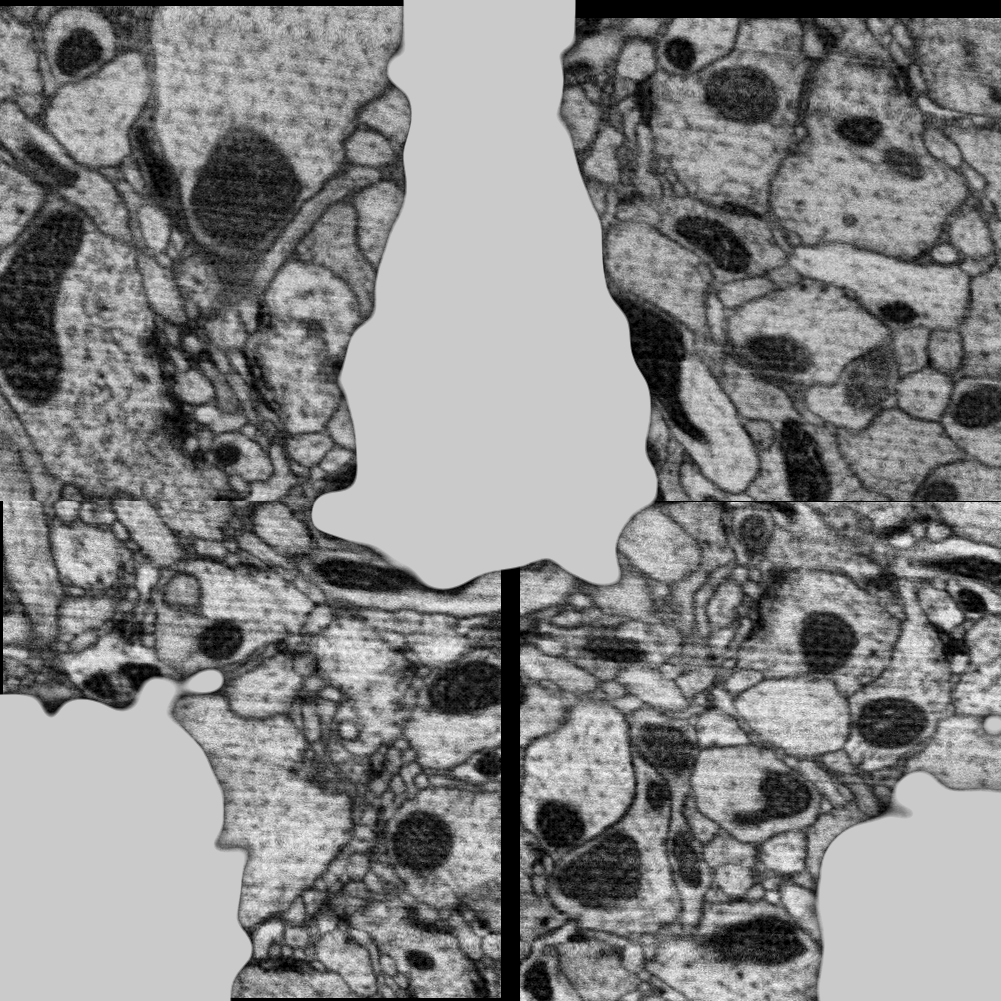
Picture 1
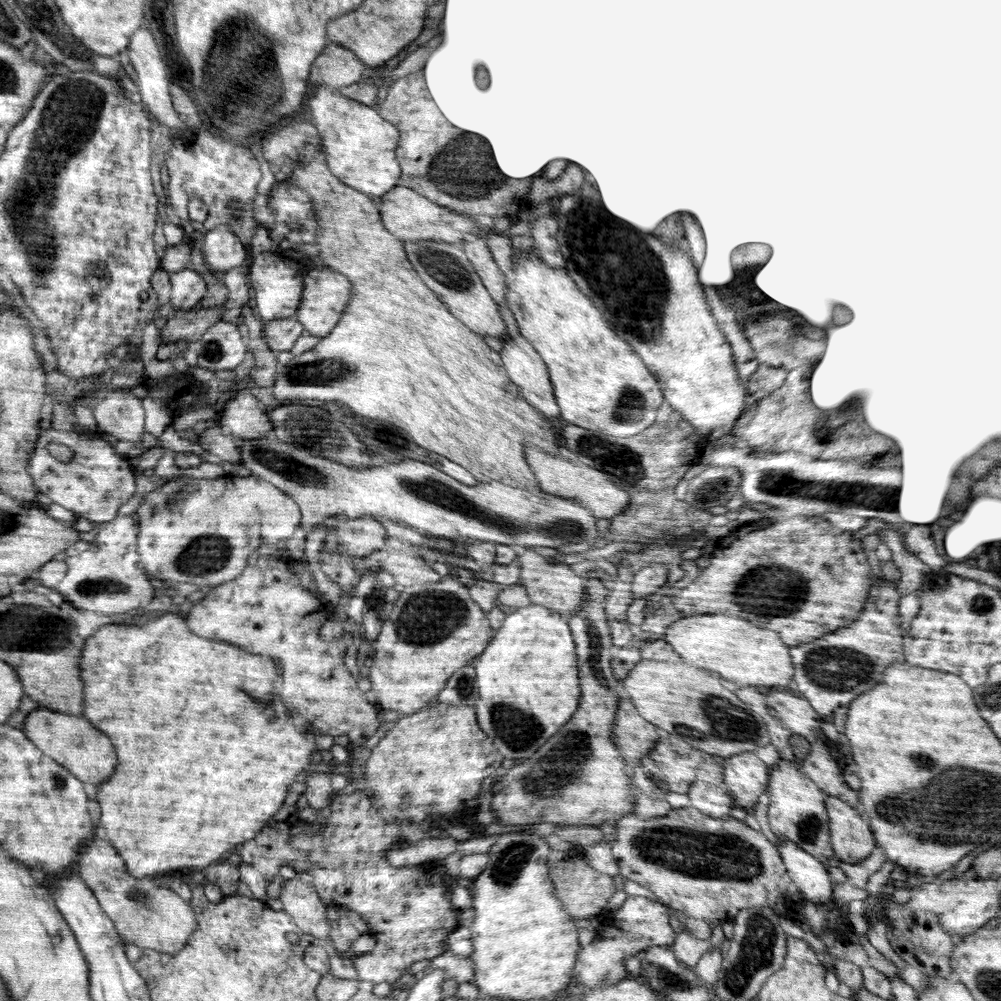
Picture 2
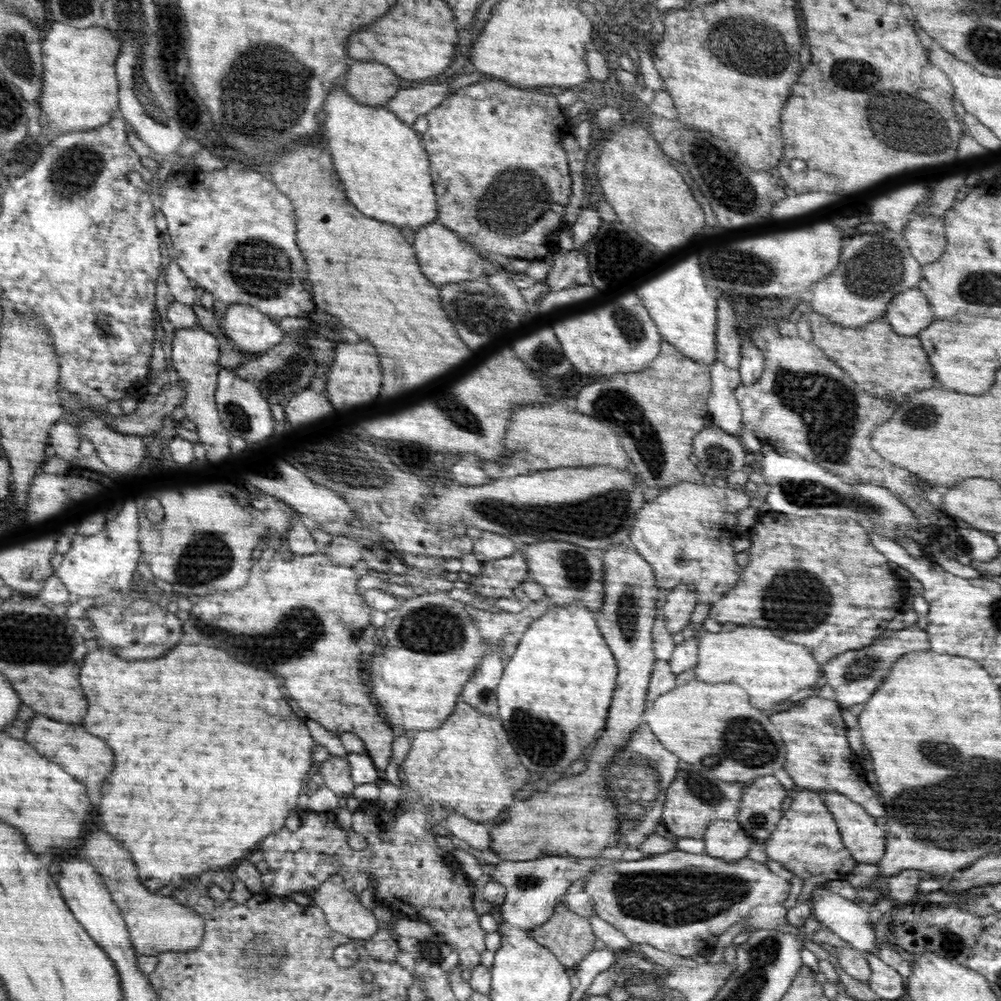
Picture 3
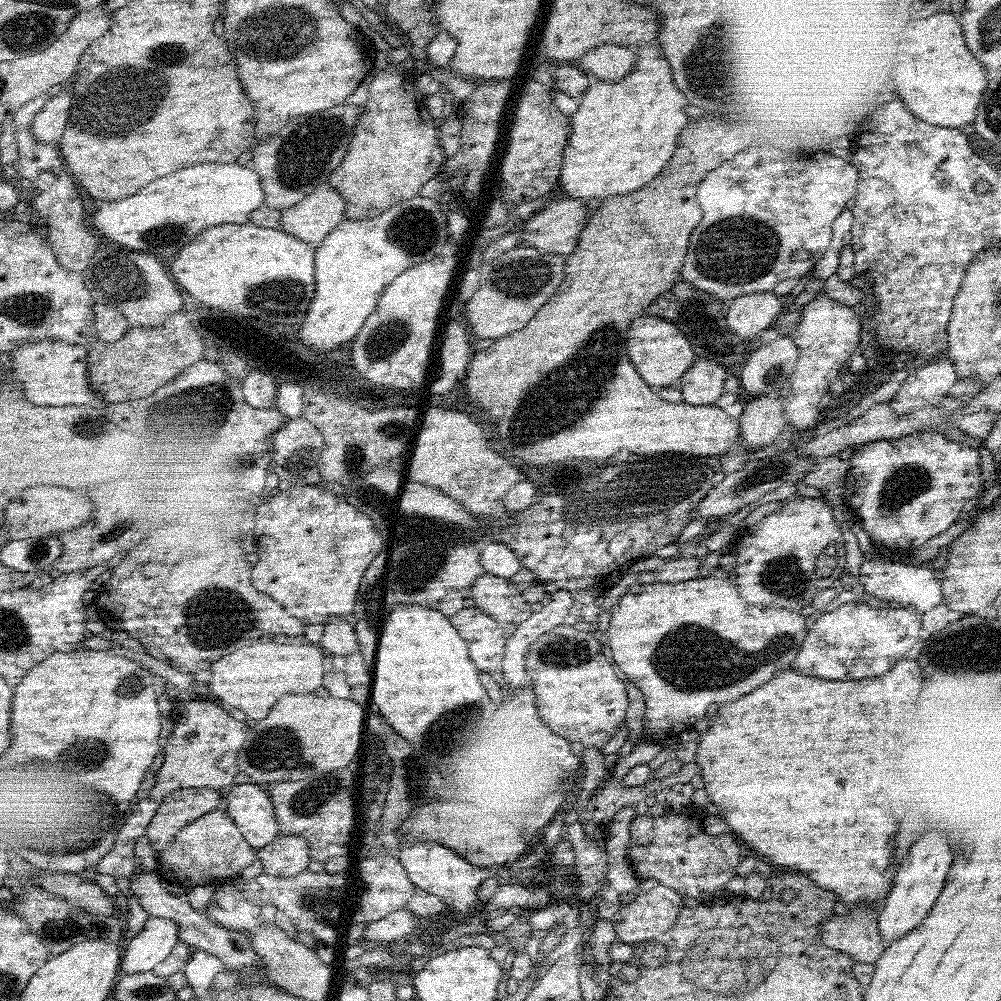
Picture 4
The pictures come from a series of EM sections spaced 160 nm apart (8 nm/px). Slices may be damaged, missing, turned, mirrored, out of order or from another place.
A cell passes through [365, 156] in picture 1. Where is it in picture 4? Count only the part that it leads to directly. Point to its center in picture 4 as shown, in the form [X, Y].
[608, 62]

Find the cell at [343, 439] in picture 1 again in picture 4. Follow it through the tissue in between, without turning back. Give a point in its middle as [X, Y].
[657, 351]

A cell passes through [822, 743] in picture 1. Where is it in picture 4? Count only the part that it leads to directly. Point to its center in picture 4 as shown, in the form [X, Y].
[251, 679]

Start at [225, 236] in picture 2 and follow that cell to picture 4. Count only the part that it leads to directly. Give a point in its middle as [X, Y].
[751, 313]

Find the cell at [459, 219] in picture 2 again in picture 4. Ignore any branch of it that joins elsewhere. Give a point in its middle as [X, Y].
[554, 230]

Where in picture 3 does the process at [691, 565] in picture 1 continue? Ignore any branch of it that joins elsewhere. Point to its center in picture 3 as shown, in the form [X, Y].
[552, 436]

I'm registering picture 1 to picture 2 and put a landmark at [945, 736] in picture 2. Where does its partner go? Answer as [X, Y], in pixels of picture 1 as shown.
[989, 778]

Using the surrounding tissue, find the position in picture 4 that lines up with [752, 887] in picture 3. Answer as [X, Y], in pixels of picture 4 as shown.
[265, 894]

